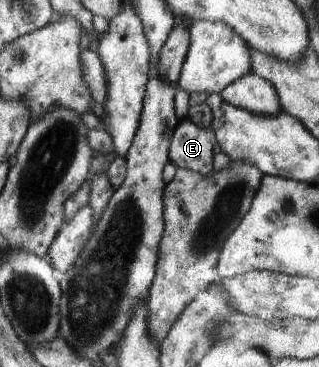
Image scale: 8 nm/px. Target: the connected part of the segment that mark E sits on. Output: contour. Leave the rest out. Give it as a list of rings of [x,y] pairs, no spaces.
[[[182,117],[171,136],[168,159],[177,168],[208,176],[213,171],[213,145],[216,142],[211,127],[199,127]]]

